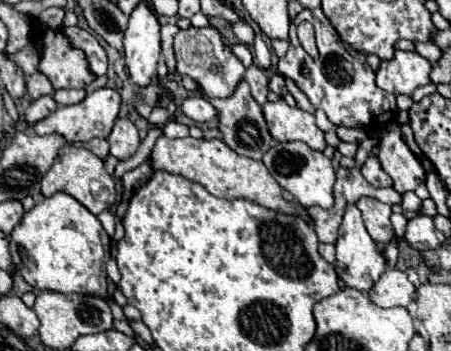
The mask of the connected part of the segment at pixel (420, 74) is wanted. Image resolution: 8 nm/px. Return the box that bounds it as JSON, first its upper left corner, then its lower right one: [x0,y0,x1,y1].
[376,50,430,94]

